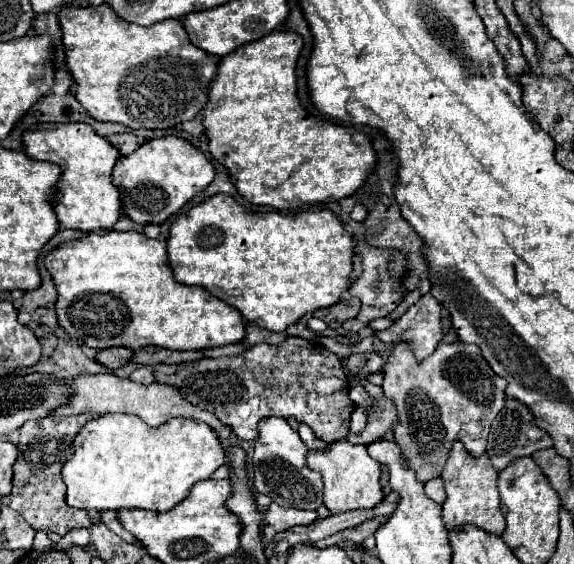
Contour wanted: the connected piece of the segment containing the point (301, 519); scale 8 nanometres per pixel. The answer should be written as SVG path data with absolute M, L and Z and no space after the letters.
M275 502L269 504L263 522L263 536L267 542L275 538L275 534L285 532L293 526L309 526L317 520L317 512L303 512L295 508L281 508Z

